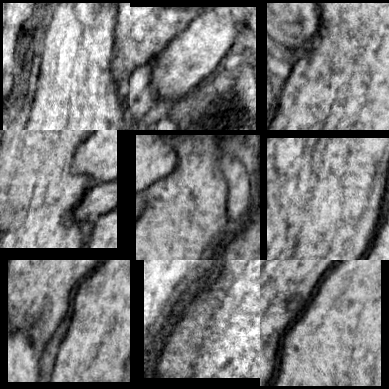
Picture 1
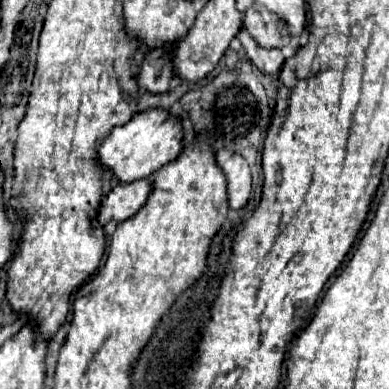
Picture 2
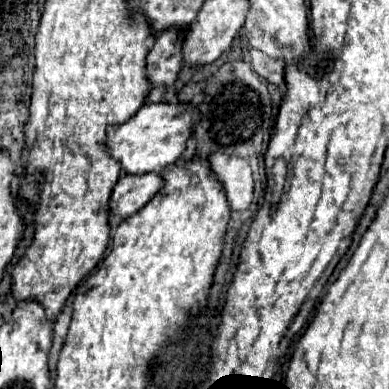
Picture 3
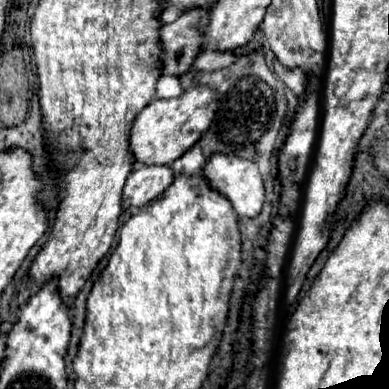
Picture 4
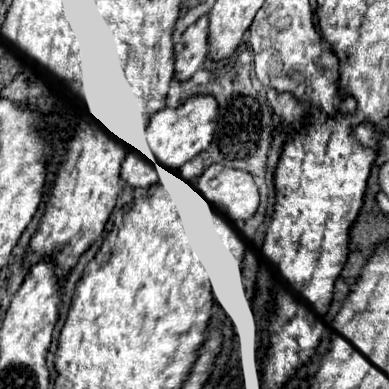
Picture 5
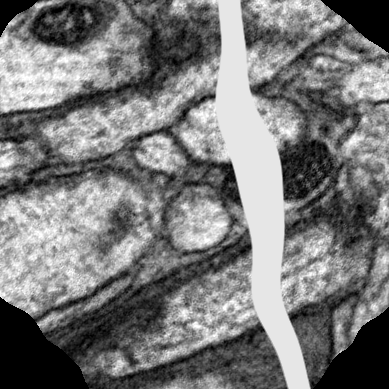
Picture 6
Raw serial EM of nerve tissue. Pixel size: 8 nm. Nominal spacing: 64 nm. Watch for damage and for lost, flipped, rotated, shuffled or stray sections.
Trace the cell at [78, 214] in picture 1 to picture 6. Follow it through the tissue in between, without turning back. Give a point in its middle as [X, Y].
[161, 154]

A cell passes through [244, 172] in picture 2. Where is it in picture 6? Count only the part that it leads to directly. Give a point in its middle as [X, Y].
[197, 221]

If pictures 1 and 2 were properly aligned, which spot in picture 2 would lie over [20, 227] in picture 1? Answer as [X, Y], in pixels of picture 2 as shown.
[38, 236]

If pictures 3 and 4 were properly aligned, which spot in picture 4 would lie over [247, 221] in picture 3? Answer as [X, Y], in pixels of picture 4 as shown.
[258, 225]

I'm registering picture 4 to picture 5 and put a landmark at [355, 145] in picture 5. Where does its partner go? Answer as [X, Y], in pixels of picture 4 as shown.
[336, 115]

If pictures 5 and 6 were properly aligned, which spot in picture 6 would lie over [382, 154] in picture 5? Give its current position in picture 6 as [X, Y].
[378, 287]

